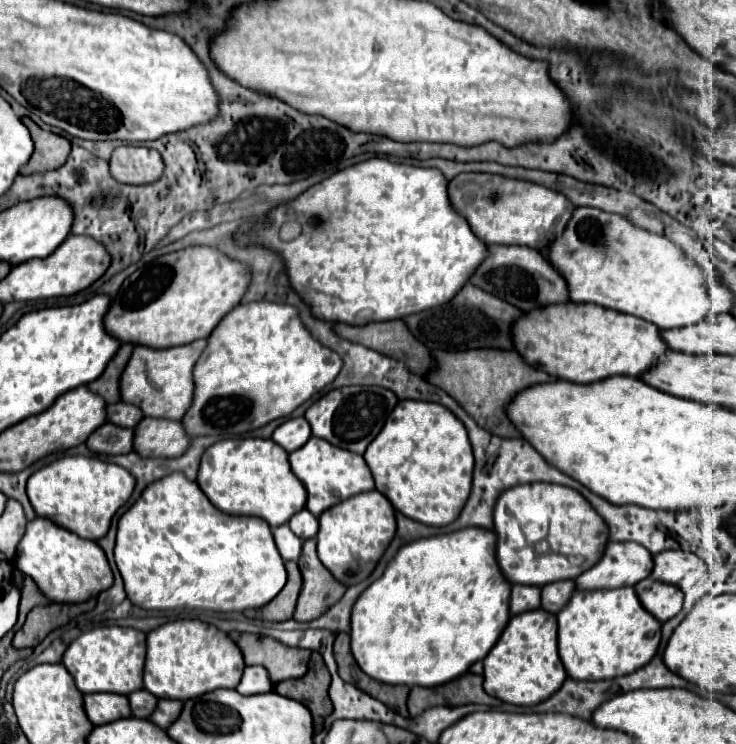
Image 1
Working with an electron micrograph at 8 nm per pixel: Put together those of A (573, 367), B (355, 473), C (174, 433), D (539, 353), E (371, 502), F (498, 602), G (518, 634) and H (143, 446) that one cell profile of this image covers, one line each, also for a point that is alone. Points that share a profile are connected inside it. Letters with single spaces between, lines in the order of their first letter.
A D
B
C H
E
F
G

